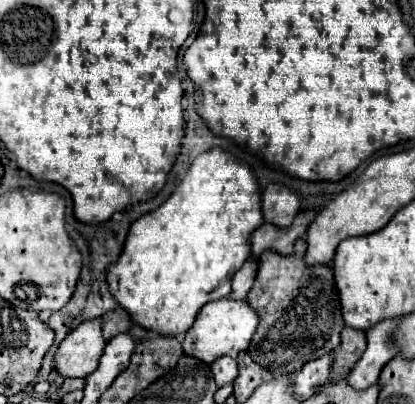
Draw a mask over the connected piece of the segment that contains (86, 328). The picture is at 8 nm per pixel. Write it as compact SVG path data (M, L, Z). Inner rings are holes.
M100 319L84 321L60 343L54 357L54 367L64 377L86 377L96 371L104 347L106 339L102 335Z

